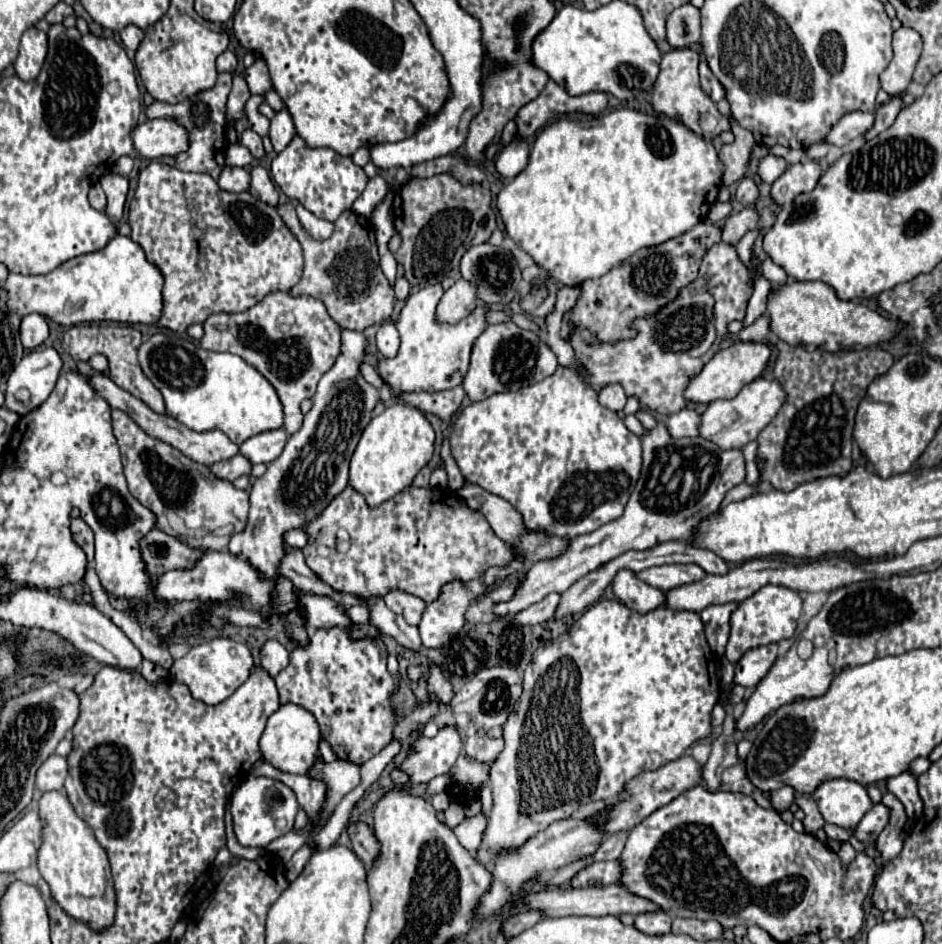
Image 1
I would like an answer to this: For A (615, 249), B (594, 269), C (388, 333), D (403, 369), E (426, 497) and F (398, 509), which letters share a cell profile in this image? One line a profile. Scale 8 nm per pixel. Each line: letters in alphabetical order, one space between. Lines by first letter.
A B
C
D
E F

